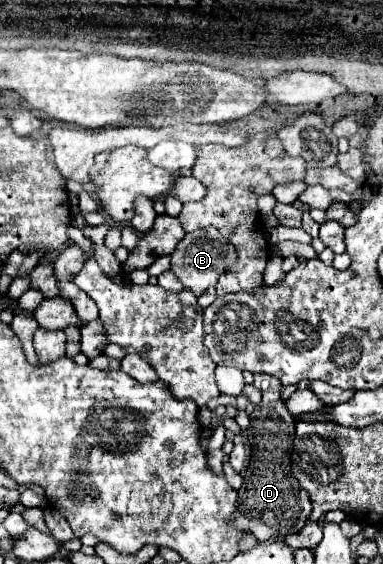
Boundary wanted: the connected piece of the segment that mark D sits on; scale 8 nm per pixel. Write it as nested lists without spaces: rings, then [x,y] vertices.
[[[257,373],[253,385],[263,393],[263,399],[257,407],[259,415],[251,415],[251,425],[247,429],[251,441],[251,463],[243,477],[243,487],[239,489],[237,515],[233,525],[237,529],[253,533],[259,541],[267,539],[285,539],[289,533],[299,533],[305,527],[305,521],[311,513],[311,501],[307,491],[303,491],[297,479],[291,473],[289,453],[293,447],[295,417],[281,405],[281,381],[277,377]]]

